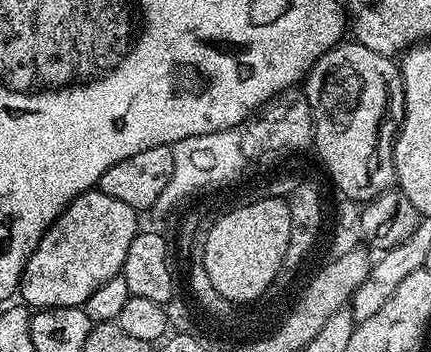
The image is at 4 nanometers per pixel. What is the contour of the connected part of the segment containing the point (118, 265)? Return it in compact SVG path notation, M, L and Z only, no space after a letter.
M98 190L84 192L76 196L66 206L66 210L42 234L34 254L20 275L18 296L29 309L42 308L78 308L84 305L86 298L98 290L110 278L121 275L124 271L126 253L130 251L130 242L134 242L138 225L136 225L137 209L126 206L126 202L118 202L118 198L110 198L110 194L102 194Z

